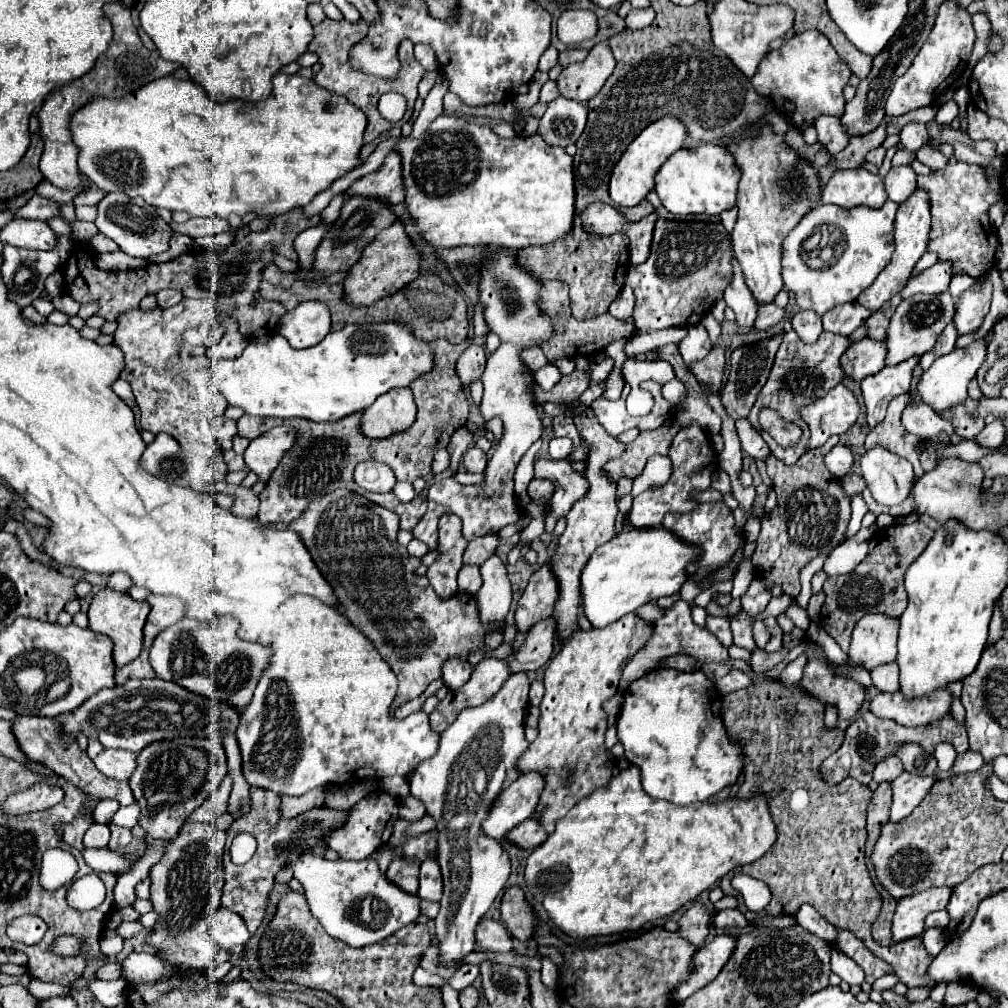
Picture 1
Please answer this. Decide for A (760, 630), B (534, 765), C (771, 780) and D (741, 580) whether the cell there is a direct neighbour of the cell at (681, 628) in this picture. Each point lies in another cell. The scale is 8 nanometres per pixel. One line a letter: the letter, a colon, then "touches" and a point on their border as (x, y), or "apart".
A: apart
B: touches (633, 655)
C: touches (716, 661)
D: apart

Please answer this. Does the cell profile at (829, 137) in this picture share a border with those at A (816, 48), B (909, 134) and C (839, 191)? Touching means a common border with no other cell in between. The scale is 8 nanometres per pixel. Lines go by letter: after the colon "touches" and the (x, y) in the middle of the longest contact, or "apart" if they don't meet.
A: touches (825, 116)
B: apart
C: apart

